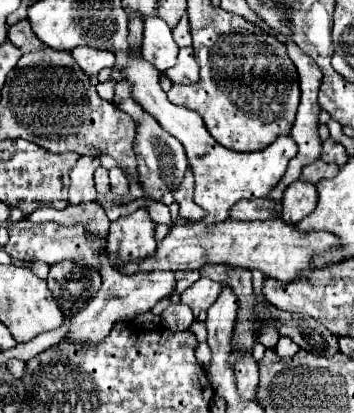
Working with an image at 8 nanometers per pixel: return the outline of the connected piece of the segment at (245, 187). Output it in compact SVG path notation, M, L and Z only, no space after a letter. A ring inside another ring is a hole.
M128 46L128 64L124 68L124 80L130 84L132 90L132 98L150 114L154 116L160 126L170 132L172 136L176 136L182 146L186 148L186 156L190 162L190 168L194 172L196 178L196 186L194 186L194 202L200 208L206 208L206 216L202 218L204 224L218 224L224 222L228 218L228 210L232 204L236 204L242 198L266 198L272 188L282 180L282 176L286 174L286 166L288 162L296 156L298 146L294 144L294 140L290 136L278 136L272 144L268 144L264 150L256 150L256 152L234 152L228 150L224 146L220 146L206 130L202 118L192 112L186 110L178 104L172 104L166 96L166 92L160 88L160 72L148 64L140 52L134 52L132 46Z

